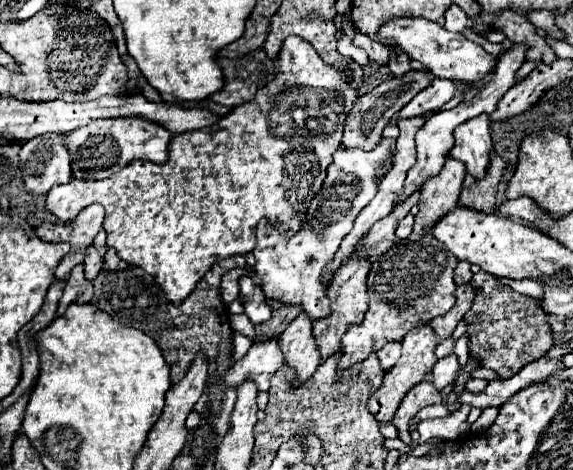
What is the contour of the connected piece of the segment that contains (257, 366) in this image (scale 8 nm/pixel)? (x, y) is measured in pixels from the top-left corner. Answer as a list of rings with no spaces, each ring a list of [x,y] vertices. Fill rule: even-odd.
[[[278,341],[254,343],[250,351],[234,363],[234,369],[226,373],[228,387],[240,387],[244,381],[254,381],[260,391],[268,391],[272,375],[284,365],[282,351],[278,349]]]

